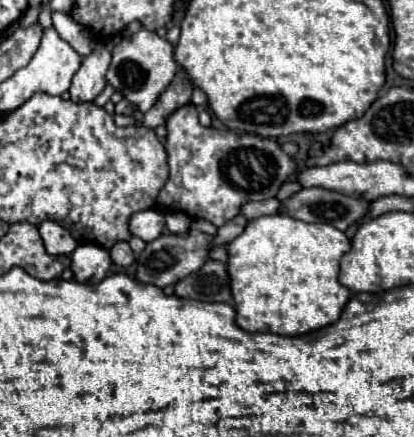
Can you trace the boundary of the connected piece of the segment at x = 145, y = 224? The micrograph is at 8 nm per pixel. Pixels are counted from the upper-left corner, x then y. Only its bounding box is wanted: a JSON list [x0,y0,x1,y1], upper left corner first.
[130,210,164,242]

